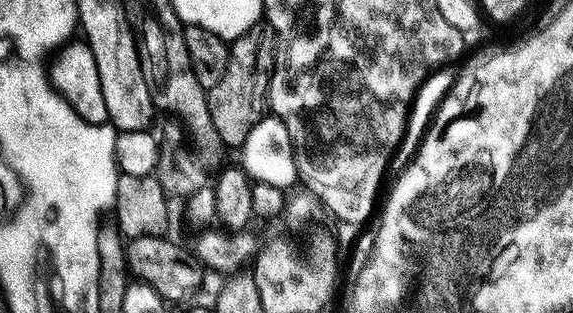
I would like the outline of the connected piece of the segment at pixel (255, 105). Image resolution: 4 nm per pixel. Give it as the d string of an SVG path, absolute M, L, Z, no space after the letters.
M260 23L245 35L230 42L229 67L225 67L225 75L221 75L217 87L207 90L209 115L224 146L243 146L249 131L253 131L253 127L257 127L257 123L265 116L265 110L268 108L267 91L271 87L273 57L270 52L263 53L263 37L271 36L271 26Z

